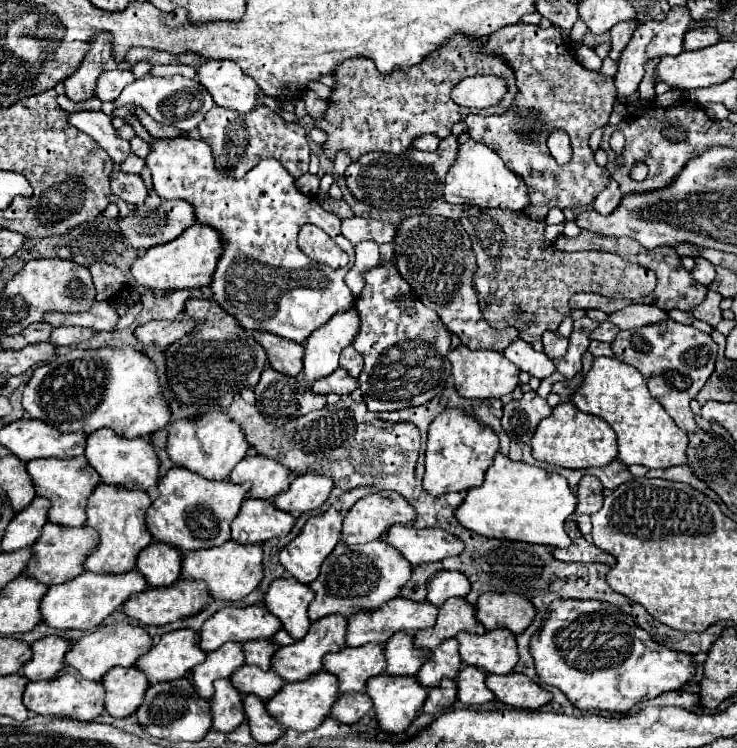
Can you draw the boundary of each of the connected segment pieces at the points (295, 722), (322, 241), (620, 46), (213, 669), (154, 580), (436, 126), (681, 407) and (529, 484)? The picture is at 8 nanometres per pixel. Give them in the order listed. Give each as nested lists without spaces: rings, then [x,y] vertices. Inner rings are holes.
[[[318,672],[316,676],[310,676],[308,680],[294,682],[294,684],[284,684],[282,690],[266,702],[268,712],[272,712],[272,718],[276,718],[284,728],[294,728],[298,732],[314,730],[318,728],[324,718],[330,714],[332,704],[338,700],[340,690],[338,690],[338,678],[330,672]]]
[[[306,224],[298,234],[298,246],[300,250],[318,264],[326,264],[330,268],[342,268],[348,264],[346,252],[342,252],[324,230],[318,226]]]
[[[632,20],[632,22],[618,22],[612,30],[610,30],[610,36],[612,36],[612,50],[610,50],[610,58],[612,60],[618,60],[622,50],[626,48],[626,44],[630,42],[634,30],[638,28],[638,20]]]
[[[228,642],[222,648],[210,652],[206,660],[190,672],[190,682],[196,686],[196,692],[204,700],[210,700],[214,694],[212,682],[218,678],[230,678],[232,672],[240,668],[242,664],[244,664],[242,644]]]
[[[152,542],[140,552],[136,570],[148,580],[152,588],[170,586],[180,578],[182,552],[176,546]]]
[[[456,38],[452,46],[438,50],[436,58],[428,58],[428,62],[412,66],[412,70],[392,76],[380,74],[366,58],[352,58],[344,62],[344,66],[340,66],[334,74],[338,86],[332,92],[324,118],[314,122],[328,134],[328,140],[322,146],[328,158],[334,158],[338,150],[348,152],[352,160],[376,150],[400,154],[426,132],[432,132],[438,138],[450,136],[452,124],[460,122],[468,114],[500,114],[500,110],[508,110],[508,106],[512,106],[512,98],[516,96],[516,78],[498,58],[482,58],[482,54],[476,54],[476,46],[480,46],[480,42],[460,42],[460,38]],[[478,74],[498,76],[508,84],[510,92],[506,92],[504,98],[490,110],[464,108],[450,98],[450,92],[458,82]]]
[[[666,320],[660,326],[652,324],[636,332],[620,330],[612,342],[612,352],[614,358],[618,358],[620,362],[640,370],[650,388],[650,394],[664,406],[664,410],[672,416],[680,430],[700,430],[694,420],[694,414],[690,412],[690,402],[696,398],[700,388],[714,372],[718,346],[712,340],[712,336],[698,332],[694,326],[684,326],[674,320]]]
[[[498,452],[486,472],[484,484],[468,490],[462,506],[456,508],[456,518],[468,530],[488,538],[568,548],[572,540],[564,532],[564,522],[576,510],[576,504],[578,500],[564,476],[526,462],[514,462]]]

